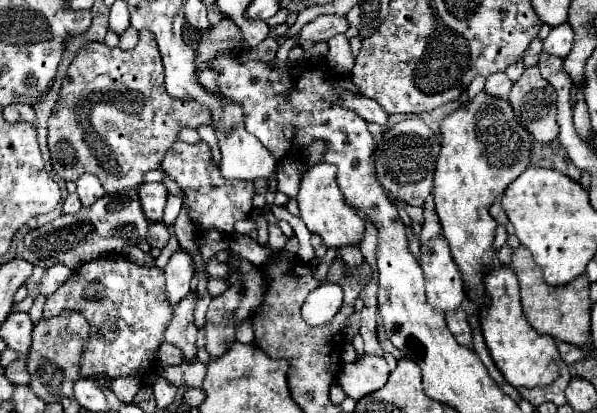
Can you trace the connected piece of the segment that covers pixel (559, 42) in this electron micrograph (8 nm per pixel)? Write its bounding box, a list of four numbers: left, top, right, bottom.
[543,22,575,58]

